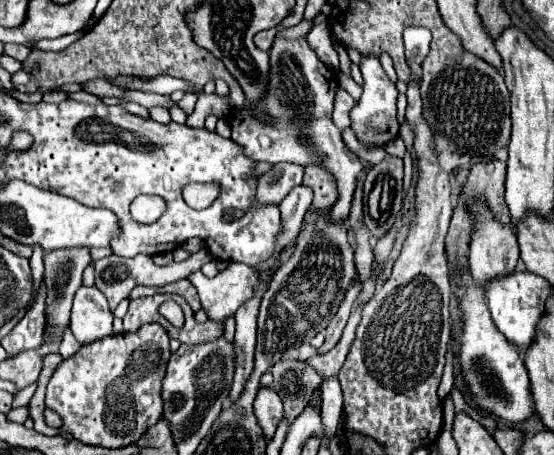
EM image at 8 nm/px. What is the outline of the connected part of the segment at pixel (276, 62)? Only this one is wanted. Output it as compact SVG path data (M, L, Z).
M275 38L271 48L271 76L267 96L257 104L257 110L267 110L273 118L271 126L261 124L245 106L231 116L231 140L243 148L243 154L255 162L295 162L319 164L327 168L339 186L339 200L331 208L331 220L345 222L357 176L363 172L361 160L345 146L341 130L331 122L337 76L317 58L307 38Z

